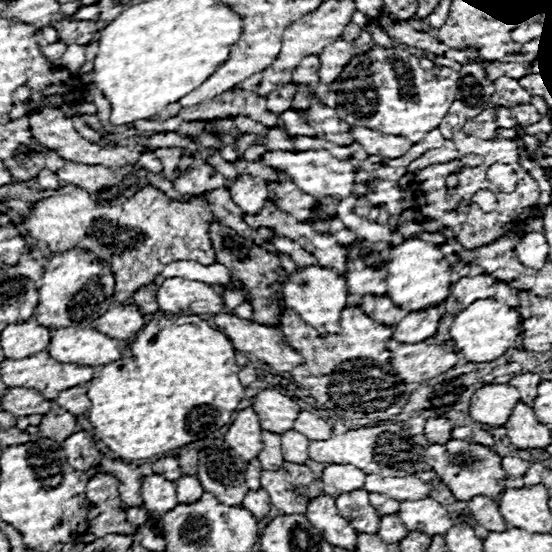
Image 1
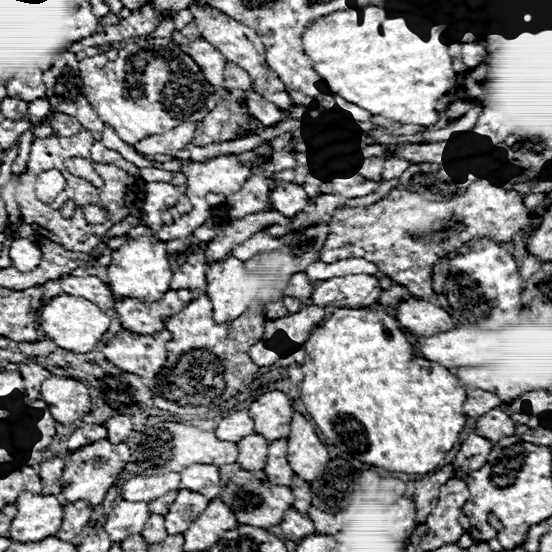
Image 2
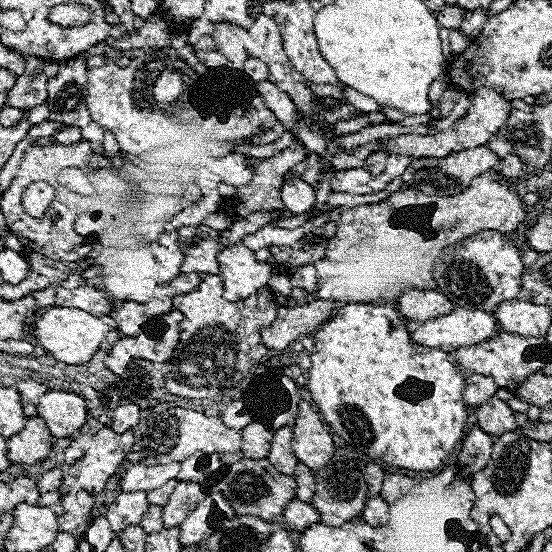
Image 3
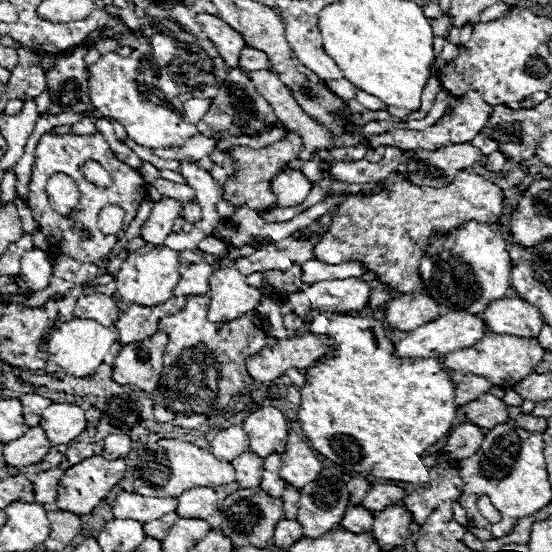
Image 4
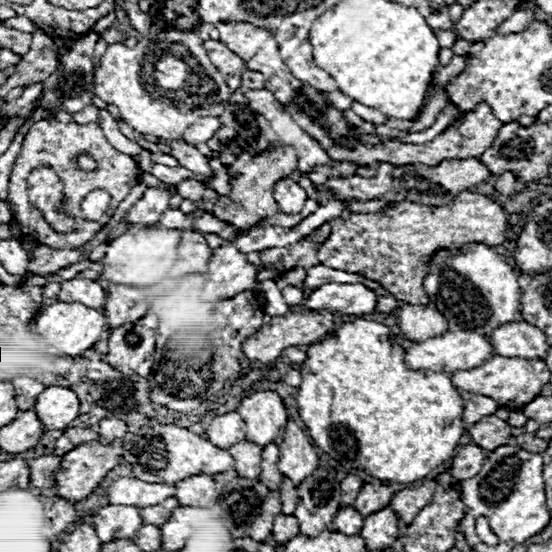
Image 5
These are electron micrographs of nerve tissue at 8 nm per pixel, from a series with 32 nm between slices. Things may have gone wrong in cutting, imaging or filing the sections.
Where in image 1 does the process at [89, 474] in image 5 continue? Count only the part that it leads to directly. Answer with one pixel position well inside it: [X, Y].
[472, 471]

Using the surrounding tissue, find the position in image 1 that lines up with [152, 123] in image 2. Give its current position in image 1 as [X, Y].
[391, 125]

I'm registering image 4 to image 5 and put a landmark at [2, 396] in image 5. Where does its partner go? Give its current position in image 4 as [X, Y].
[8, 413]

